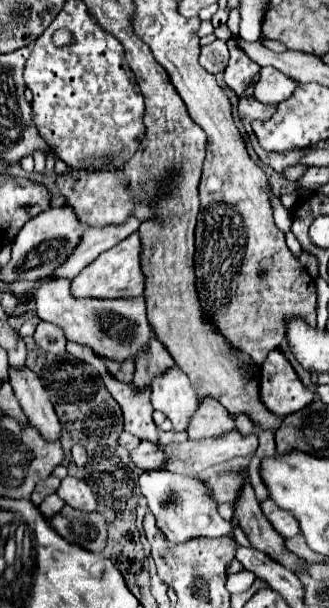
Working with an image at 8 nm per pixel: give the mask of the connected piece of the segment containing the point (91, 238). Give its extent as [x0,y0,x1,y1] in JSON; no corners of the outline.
[51,217,141,279]

